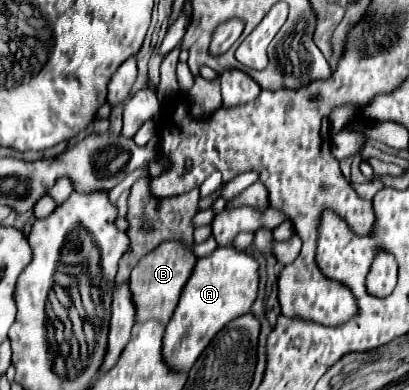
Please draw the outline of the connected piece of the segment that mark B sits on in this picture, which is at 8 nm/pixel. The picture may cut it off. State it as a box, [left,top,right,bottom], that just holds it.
[130,243,196,325]

